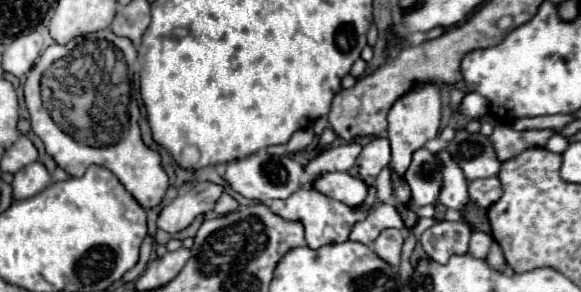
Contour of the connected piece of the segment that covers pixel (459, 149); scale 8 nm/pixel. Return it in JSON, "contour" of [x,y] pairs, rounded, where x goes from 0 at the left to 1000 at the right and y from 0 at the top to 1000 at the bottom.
{"contour":[[[788,445],[781,479],[771,486],[771,521],[799,582],[799,603],[812,623],[819,610],[854,603],[861,582],[861,555],[854,548],[847,486],[826,452],[809,459],[802,445]]]}

